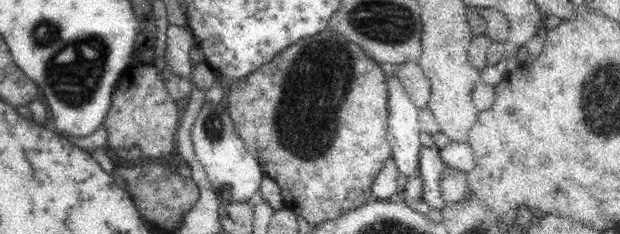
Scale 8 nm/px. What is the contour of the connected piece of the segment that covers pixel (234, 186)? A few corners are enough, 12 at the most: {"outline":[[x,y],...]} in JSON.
{"outline":[[225,101],[191,127],[198,161],[222,198],[248,202],[264,173]]}

